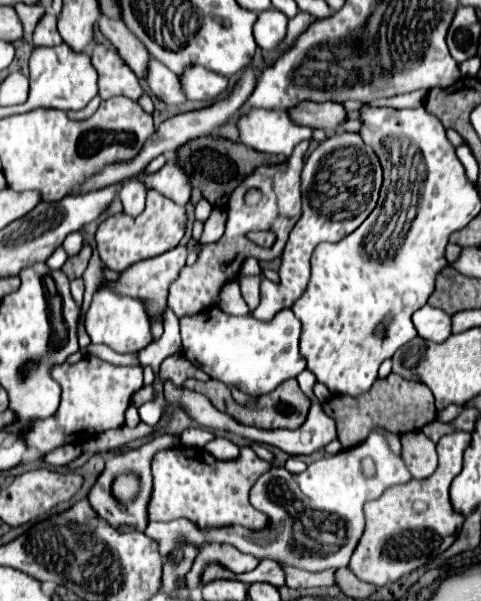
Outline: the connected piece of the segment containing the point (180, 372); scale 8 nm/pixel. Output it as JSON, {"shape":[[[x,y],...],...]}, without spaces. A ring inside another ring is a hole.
{"shape":[[[173,354],[169,358],[163,360],[161,364],[161,380],[171,380],[173,384],[183,384],[183,380],[187,378],[197,378],[197,380],[209,380],[209,376],[193,366],[189,360],[185,360],[183,354]]]}

